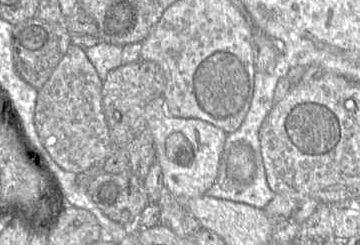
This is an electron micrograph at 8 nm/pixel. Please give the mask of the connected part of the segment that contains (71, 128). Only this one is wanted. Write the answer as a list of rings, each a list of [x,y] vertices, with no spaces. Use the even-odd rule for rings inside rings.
[[[70,44],[47,82],[38,90],[34,114],[36,131],[52,159],[68,172],[82,173],[112,153],[102,106],[102,85],[84,50]]]

